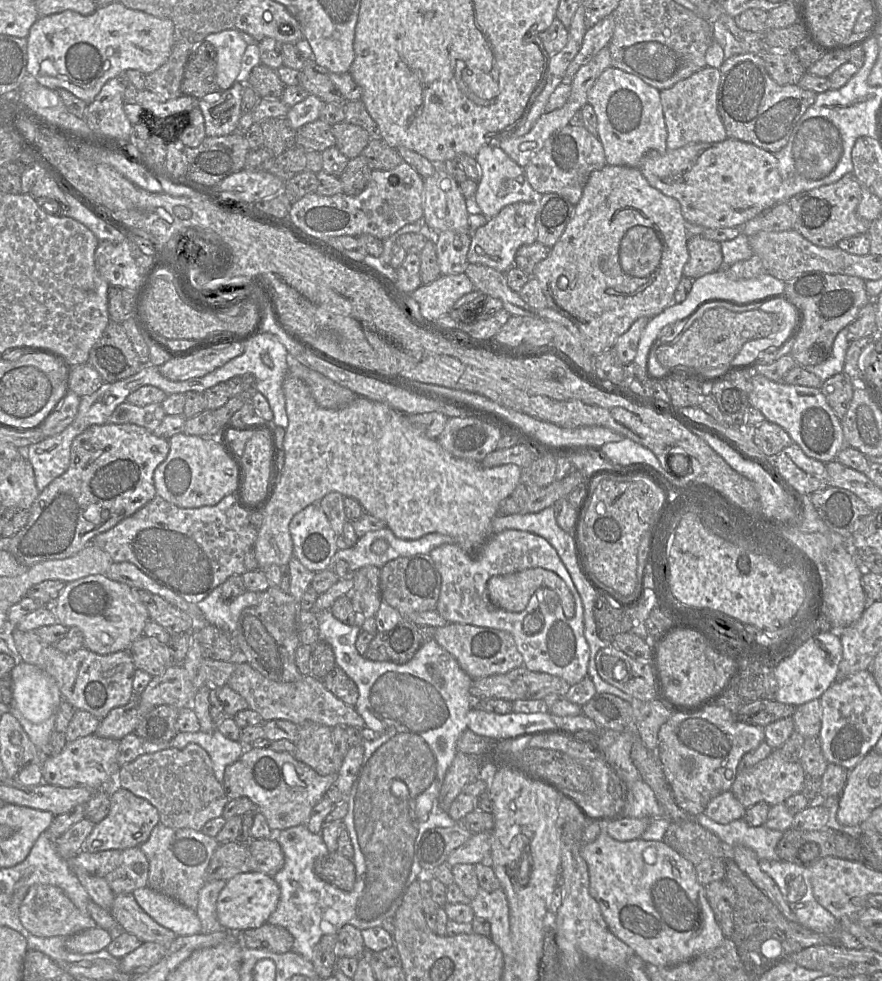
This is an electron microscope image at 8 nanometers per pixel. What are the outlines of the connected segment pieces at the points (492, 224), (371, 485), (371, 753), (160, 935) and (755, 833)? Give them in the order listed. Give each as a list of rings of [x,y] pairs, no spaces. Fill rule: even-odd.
[[[516,202],[503,207],[500,212],[489,218],[484,226],[472,232],[471,243],[467,253],[469,264],[491,267],[506,273],[514,266],[514,259],[519,247],[530,245],[536,241],[537,204],[530,202]]]
[[[293,376],[285,377],[282,383],[282,390],[285,397],[286,413],[288,417],[288,426],[283,441],[285,460],[274,495],[266,509],[263,511],[264,521],[258,529],[254,553],[259,570],[262,570],[269,565],[278,565],[280,567],[288,565],[293,556],[293,541],[289,531],[291,519],[308,505],[318,503],[330,492],[339,492],[344,497],[352,497],[356,499],[366,513],[386,522],[387,528],[389,528],[397,538],[403,540],[417,540],[430,533],[439,533],[454,538],[455,543],[467,553],[476,553],[493,535],[492,519],[498,514],[501,501],[510,496],[518,485],[522,475],[521,467],[509,463],[485,468],[481,465],[481,462],[455,457],[442,448],[436,439],[427,437],[421,428],[412,425],[407,418],[407,414],[401,413],[381,402],[358,396],[353,403],[343,409],[332,410],[322,408],[314,400],[308,386],[299,378]]]
[[[330,610],[318,613],[318,624],[319,642],[331,646],[336,665],[355,682],[359,692],[355,709],[364,719],[365,726],[377,734],[377,739],[363,741],[365,751],[359,770],[362,775],[353,802],[348,803],[347,814],[342,820],[354,849],[356,882],[353,890],[343,891],[315,875],[314,861],[329,852],[320,833],[312,833],[306,825],[301,824],[274,832],[273,835],[282,848],[285,861],[283,867],[273,875],[280,888],[280,898],[268,923],[286,928],[294,937],[292,952],[311,962],[314,948],[322,936],[338,933],[344,925],[352,925],[361,931],[366,950],[381,952],[394,945],[392,936],[381,925],[385,919],[394,917],[410,884],[423,876],[417,858],[421,836],[429,829],[457,824],[446,811],[440,809],[438,796],[445,774],[457,754],[457,739],[468,728],[467,713],[474,707],[474,698],[470,694],[472,679],[434,639],[425,642],[405,664],[371,661],[356,649],[356,639],[362,631],[358,625],[342,623]],[[419,795],[423,804],[431,804],[424,822],[416,814]]]
[[[133,893],[115,895],[110,913],[119,929],[136,936],[143,943],[156,942],[169,947],[177,935],[158,924],[137,903]]]
[[[704,813],[693,819],[701,826],[713,832],[728,848],[742,845],[753,850],[759,861],[780,860],[776,848],[783,832],[761,826],[750,826],[744,819],[728,824],[719,824],[709,819]]]

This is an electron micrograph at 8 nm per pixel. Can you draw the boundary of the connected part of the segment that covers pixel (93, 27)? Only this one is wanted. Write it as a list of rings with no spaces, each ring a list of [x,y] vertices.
[[[119,1],[99,6],[87,16],[66,10],[39,17],[30,28],[27,37],[27,71],[42,86],[52,90],[65,89],[89,104],[109,80],[121,78],[126,71],[136,70],[148,75],[160,68],[171,54],[173,36],[174,24],[170,19],[128,9]]]

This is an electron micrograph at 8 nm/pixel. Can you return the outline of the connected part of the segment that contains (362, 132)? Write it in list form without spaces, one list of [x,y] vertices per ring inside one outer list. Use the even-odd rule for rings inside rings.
[[[344,121],[334,124],[332,132],[335,146],[349,160],[361,155],[371,139],[370,134],[361,126]]]

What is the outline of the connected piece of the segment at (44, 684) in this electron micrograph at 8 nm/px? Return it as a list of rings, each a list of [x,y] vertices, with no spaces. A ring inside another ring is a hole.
[[[22,661],[11,672],[14,683],[13,700],[10,707],[15,707],[30,722],[39,724],[51,715],[56,715],[61,702],[61,693],[55,680],[38,667]]]

